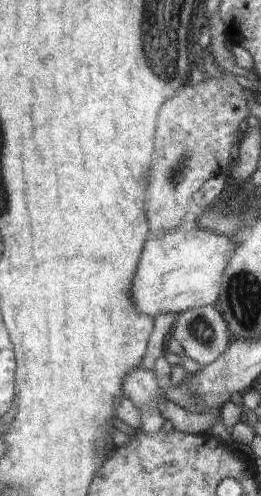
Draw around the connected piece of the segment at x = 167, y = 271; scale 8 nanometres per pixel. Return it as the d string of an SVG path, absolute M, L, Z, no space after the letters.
M178 230L158 239L146 238L138 270L131 286L131 298L140 315L179 315L188 309L213 306L219 300L221 277L238 244L212 231Z

